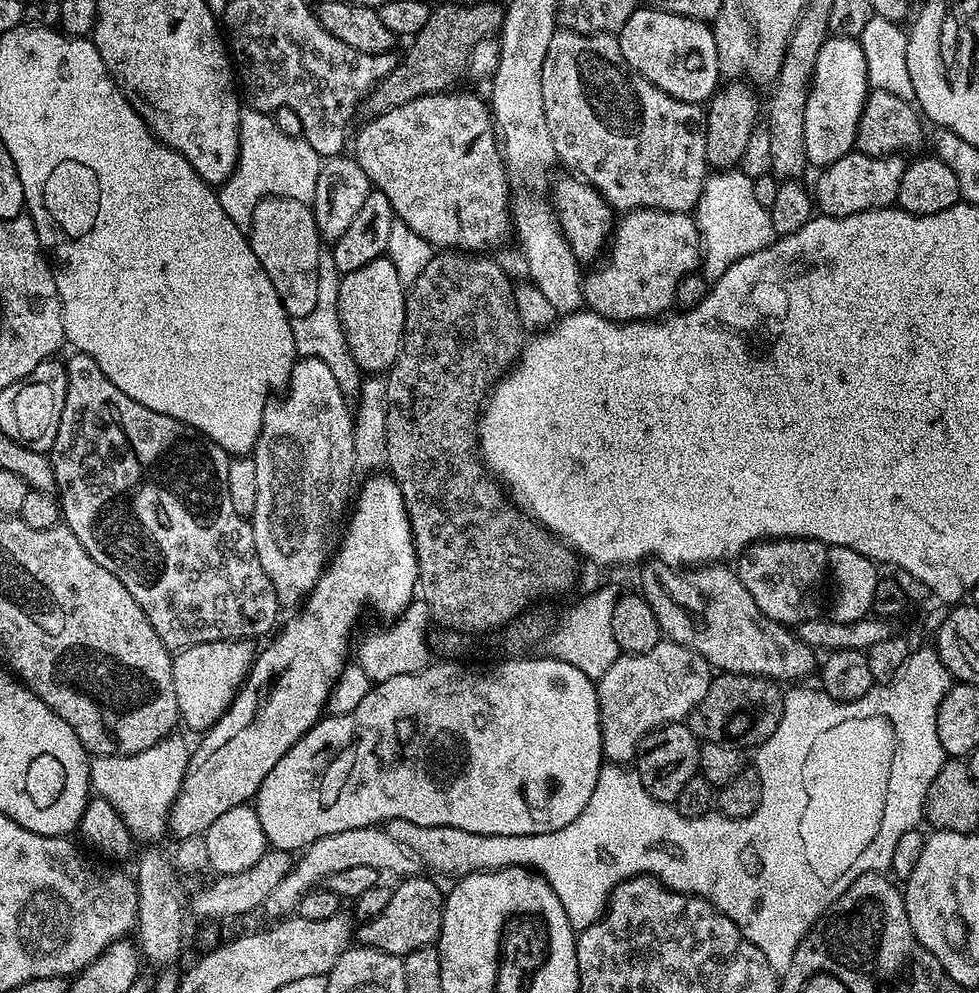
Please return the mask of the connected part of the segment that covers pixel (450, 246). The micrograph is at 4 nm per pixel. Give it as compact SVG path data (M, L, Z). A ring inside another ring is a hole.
M445 90L443 92L434 92L429 96L423 96L422 98L414 98L414 102L406 102L404 106L394 106L390 110L386 110L385 112L381 112L379 114L373 115L371 117L372 121L369 122L368 125L365 126L364 129L361 130L360 133L355 133L354 136L354 144L356 140L356 152L354 151L354 159L360 163L362 166L362 170L366 170L366 178L369 180L371 184L373 184L375 191L381 192L382 194L386 194L386 198L390 202L390 206L392 207L395 219L401 220L402 222L406 222L406 226L410 226L410 230L414 230L416 234L422 234L422 238L426 238L429 240L433 246L440 250L467 250L473 254L479 253L481 250L488 250L484 248L492 248L495 249L497 246L503 245L505 243L504 235L509 235L510 232L510 185L508 182L508 172L504 168L504 158L500 154L500 145L498 143L498 137L496 135L496 130L494 127L494 121L492 118L492 110L491 107L487 103L484 104L479 100L478 97L475 96L472 92L456 92L457 90Z

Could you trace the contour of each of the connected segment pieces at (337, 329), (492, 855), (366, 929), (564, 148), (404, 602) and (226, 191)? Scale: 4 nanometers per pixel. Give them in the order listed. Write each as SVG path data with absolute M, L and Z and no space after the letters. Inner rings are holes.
M321 251L318 258L318 298L314 310L310 310L310 314L292 320L292 333L297 357L309 356L326 362L326 367L332 371L338 382L338 390L342 390L344 397L352 402L360 395L362 373L358 362L354 362L354 354L350 354L350 346L346 342L346 334L338 318L338 286L341 275L331 251Z
M917 647L912 656L906 662L906 666L901 670L899 676L892 681L890 686L874 686L870 691L861 698L849 704L844 704L840 700L835 700L827 696L823 690L812 688L800 688L804 686L792 686L787 689L784 698L784 713L770 738L759 745L755 763L762 769L764 777L764 793L762 802L754 814L750 814L741 820L732 820L729 816L719 814L709 814L699 816L698 818L686 818L678 814L675 807L671 804L658 802L648 793L646 786L642 786L640 775L634 770L629 770L625 765L605 763L598 774L598 782L594 794L590 794L590 802L586 802L586 810L570 822L562 830L554 830L546 834L534 834L533 836L483 836L482 834L470 834L470 830L458 830L450 826L418 826L418 822L406 822L405 820L389 820L386 829L391 837L409 845L421 859L425 869L433 868L436 872L441 872L444 876L459 878L468 876L472 872L481 870L491 870L494 868L514 868L517 866L527 866L532 871L539 873L550 882L554 894L562 902L562 910L566 910L566 918L574 930L583 930L589 928L599 916L604 915L604 910L608 906L608 898L612 895L616 885L632 876L655 876L657 880L668 888L673 888L676 892L701 896L704 900L709 900L726 918L730 918L742 930L742 934L770 962L770 966L778 974L783 974L790 970L790 962L794 962L794 950L806 938L806 934L818 922L818 918L823 912L835 903L837 898L846 891L859 876L866 872L883 873L891 869L892 859L894 858L894 846L906 830L917 827L925 819L924 803L926 794L930 790L930 782L938 778L938 770L942 770L946 759L942 750L942 742L938 742L938 706L942 698L952 687L954 679L943 665L942 658L936 652L935 647L928 648Z
M424 874L410 876L392 888L392 897L386 910L378 918L363 921L355 929L354 940L365 948L377 948L391 956L405 957L414 950L435 945L440 939L445 893Z
M557 30L557 32L556 32L556 33L555 33L555 34L554 34L554 38L550 38L550 50L546 50L546 62L542 62L542 106L546 106L546 126L550 126L550 138L551 138L551 139L552 139L552 141L553 141L553 142L554 142L554 150L555 150L555 151L556 151L556 159L557 159L557 161L559 161L559 163L560 163L560 164L561 164L561 165L562 165L562 164L563 164L563 163L564 163L564 164L565 164L565 166L566 166L566 167L568 167L568 168L565 168L565 169L568 169L568 170L571 170L571 171L572 171L572 172L573 172L573 173L575 173L575 175L576 175L576 176L577 176L577 177L580 177L580 178L583 178L583 179L585 179L585 180L587 180L587 181L588 181L588 183L589 183L589 184L591 184L591 185L592 185L592 187L594 187L594 188L597 188L597 190L598 190L598 191L599 191L599 192L601 192L601 193L602 193L602 194L603 194L603 196L604 196L604 199L605 199L605 200L607 200L607 201L608 201L608 203L609 203L609 204L611 204L611 205L612 205L612 207L613 207L613 209L616 209L616 210L631 210L631 209L633 209L633 208L665 208L665 209L666 209L666 211L667 211L667 212L686 212L686 213L691 213L691 212L692 212L692 211L693 211L693 209L695 209L695 207L696 207L696 203L697 203L697 202L698 202L698 201L699 201L699 200L700 200L700 195L701 195L701 194L702 194L702 190L703 190L703 189L704 189L704 182L705 182L705 179L706 179L706 173L707 173L707 172L708 172L708 171L709 171L709 166L708 166L708 163L706 163L706 122L705 122L705 121L704 121L704 118L705 118L705 115L706 115L706 112L705 112L705 109L704 109L704 108L703 108L703 107L701 107L701 105L698 105L698 104L691 104L691 103L690 103L690 102L682 102L682 101L681 101L681 100L679 100L679 99L678 99L678 98L674 98L674 97L673 97L673 96L671 96L671 95L670 95L670 94L666 94L666 93L665 93L665 92L663 92L663 91L662 91L662 90L658 90L658 86L654 86L654 85L653 85L653 84L651 84L651 83L650 83L650 82L649 82L649 81L648 81L648 80L647 80L647 79L646 79L646 78L642 78L642 77L641 77L641 76L639 76L639 74L638 74L638 73L636 73L636 72L634 72L634 71L633 71L633 70L632 70L632 67L631 67L631 66L629 66L629 65L628 65L628 63L626 63L626 61L624 61L624 59L623 59L623 58L622 58L622 54L621 54L621 53L620 53L620 41L619 41L619 39L617 39L617 37L616 37L616 36L615 36L615 35L612 35L612 34L589 34L589 33L586 33L586 32L565 32L565 31L563 31L563 30Z
M382 474L369 475L367 477L369 480L366 481L361 488L359 485L358 491L354 496L354 507L351 509L350 515L343 525L342 535L339 537L339 540L341 539L340 549L338 549L337 552L335 549L334 555L329 559L324 573L318 578L314 590L303 601L302 607L299 609L301 612L298 613L284 629L281 627L279 631L271 637L271 640L273 639L272 644L266 645L264 649L259 649L258 655L252 663L252 668L249 670L248 676L245 677L239 692L236 693L235 698L233 698L232 704L222 713L221 717L214 722L212 727L199 737L201 738L200 745L198 745L197 748L195 745L195 747L191 749L188 765L186 766L186 774L182 778L180 792L176 796L176 801L172 803L172 808L168 811L168 823L166 828L169 833L173 832L176 838L204 836L207 828L213 825L226 810L231 810L240 805L247 805L249 801L255 797L256 791L262 786L266 774L270 774L274 770L274 766L278 766L278 758L282 758L282 754L286 754L290 750L290 746L294 746L294 742L298 742L302 739L303 736L315 726L316 721L325 715L328 698L332 695L332 685L336 683L336 679L340 677L341 672L344 671L346 665L349 663L348 643L352 640L352 627L355 626L356 619L359 618L360 611L363 610L364 604L369 604L380 616L395 618L406 610L408 604L411 603L417 595L420 575L418 574L418 562L416 561L416 543L412 540L412 527L408 521L408 511L404 505L402 490L396 485L396 481L392 479L391 475L380 475Z
M244 110L240 114L240 145L236 169L225 184L219 185L218 195L222 210L226 210L230 222L245 230L252 226L254 206L271 196L294 198L310 202L314 198L314 186L318 186L318 170L322 158L307 140L284 134L267 112Z

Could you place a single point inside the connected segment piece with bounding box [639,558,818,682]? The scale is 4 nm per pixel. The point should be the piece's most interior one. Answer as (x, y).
(705, 607)

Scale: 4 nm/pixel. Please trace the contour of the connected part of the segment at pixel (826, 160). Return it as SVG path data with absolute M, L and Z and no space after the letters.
M829 35L822 50L818 50L812 84L806 98L806 127L802 135L806 137L806 158L813 169L828 168L838 162L838 158L855 149L858 122L862 118L869 91L866 54L862 54L859 39Z

